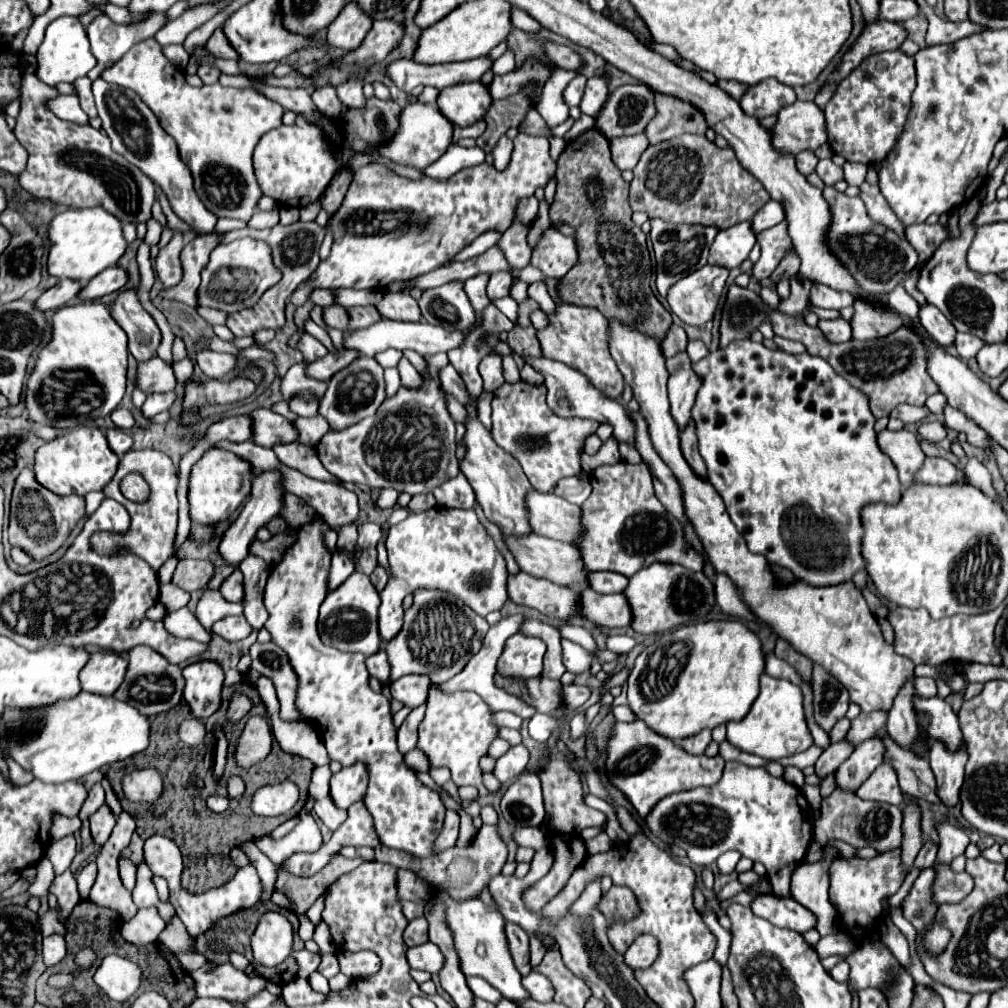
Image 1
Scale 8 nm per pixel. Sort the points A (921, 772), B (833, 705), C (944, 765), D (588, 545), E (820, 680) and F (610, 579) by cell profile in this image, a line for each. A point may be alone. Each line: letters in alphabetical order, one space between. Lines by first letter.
A
B E
C
D
F

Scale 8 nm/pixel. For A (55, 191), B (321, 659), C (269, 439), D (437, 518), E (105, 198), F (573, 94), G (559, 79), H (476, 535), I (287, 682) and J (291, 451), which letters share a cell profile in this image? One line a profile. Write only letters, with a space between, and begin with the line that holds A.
A E
B
C
D H
F
G
I
J

